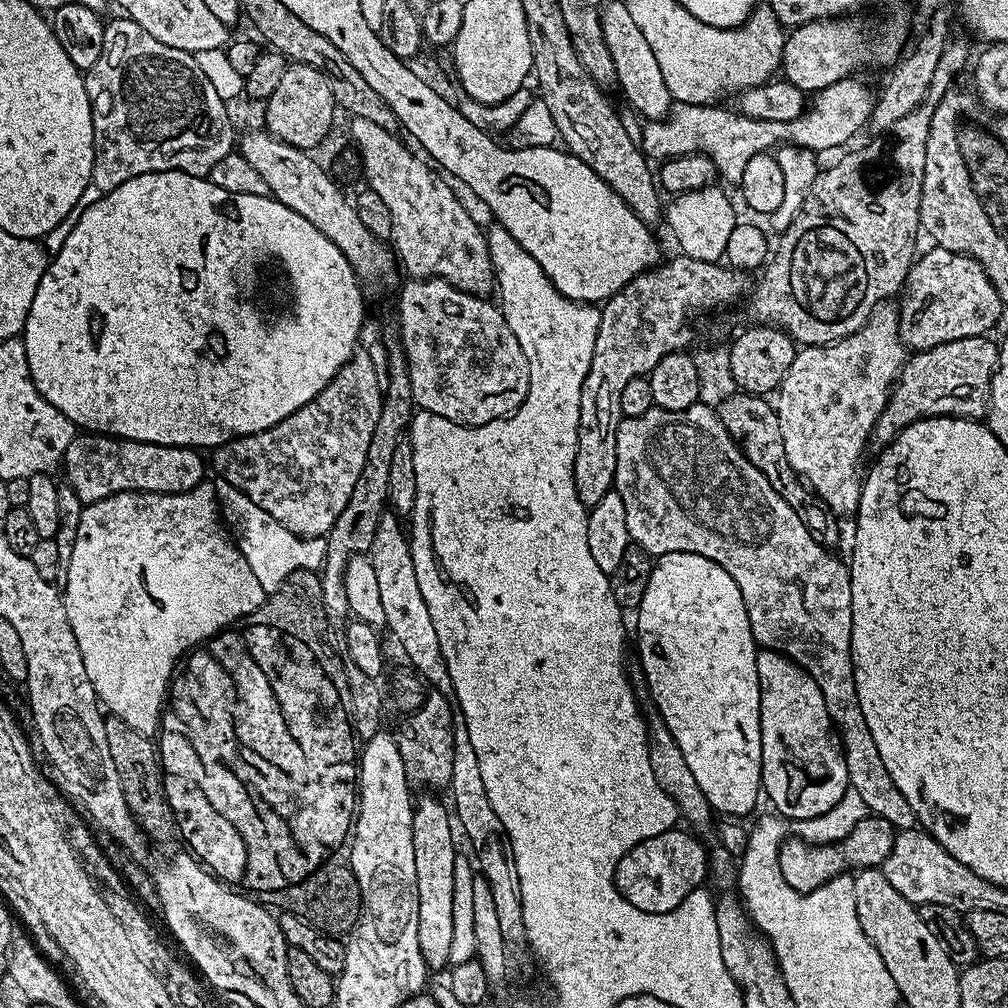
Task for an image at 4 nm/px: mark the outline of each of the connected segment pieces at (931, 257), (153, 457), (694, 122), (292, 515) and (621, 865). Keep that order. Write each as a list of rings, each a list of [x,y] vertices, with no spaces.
[[[932,246],[912,263],[908,271],[900,314],[900,336],[913,351],[928,350],[940,344],[985,335],[999,320],[1004,305],[984,267],[972,256]]]
[[[78,434],[70,442],[64,455],[62,472],[68,475],[68,484],[81,505],[93,504],[102,498],[110,498],[119,492],[157,492],[158,494],[182,494],[193,492],[199,484],[205,483],[204,460],[195,448],[162,446],[137,440],[121,440],[118,436],[99,434]]]
[[[675,103],[669,116],[661,121],[649,121],[644,127],[640,142],[641,151],[649,159],[663,162],[678,156],[693,154],[708,155],[715,163],[717,173],[725,185],[738,186],[746,170],[744,160],[744,120],[738,110],[728,110],[720,104]]]
[[[364,350],[357,351],[346,366],[338,370],[326,390],[306,402],[306,406],[294,410],[290,418],[278,422],[278,426],[270,426],[270,430],[240,436],[215,449],[216,472],[294,534],[327,537],[334,522],[338,522],[338,514],[346,510],[346,502],[350,502],[354,486],[358,486],[362,466],[366,466],[370,438],[374,438],[374,426],[378,426],[378,414],[382,414],[383,405],[381,369],[380,372],[376,369],[375,362]]]
[[[679,827],[668,829],[667,832],[658,834],[654,838],[646,838],[638,842],[638,846],[628,849],[628,853],[618,862],[616,867],[616,884],[622,884],[622,895],[626,902],[644,909],[650,914],[666,914],[676,909],[684,899],[701,887],[704,879],[710,876],[710,852],[696,836],[688,832],[680,832]]]

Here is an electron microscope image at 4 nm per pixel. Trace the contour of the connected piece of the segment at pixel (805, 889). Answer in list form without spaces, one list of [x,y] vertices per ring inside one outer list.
[[[869,815],[858,822],[847,838],[830,844],[809,844],[797,836],[787,837],[779,848],[777,871],[795,892],[806,894],[849,870],[881,867],[893,849],[897,830],[881,816]]]

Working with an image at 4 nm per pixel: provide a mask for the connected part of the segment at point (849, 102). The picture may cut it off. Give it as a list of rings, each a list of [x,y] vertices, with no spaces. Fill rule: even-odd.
[[[849,78],[842,82],[834,82],[834,86],[826,86],[811,97],[810,107],[798,118],[784,122],[778,128],[778,145],[797,144],[811,152],[823,154],[831,148],[843,149],[848,139],[856,131],[867,125],[874,103],[874,92],[871,92],[860,78]]]

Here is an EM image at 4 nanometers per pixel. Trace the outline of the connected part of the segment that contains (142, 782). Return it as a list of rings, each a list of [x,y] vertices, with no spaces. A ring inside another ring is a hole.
[[[107,715],[104,719],[106,740],[110,756],[118,767],[127,805],[145,833],[156,843],[168,842],[177,835],[176,816],[165,798],[164,773],[160,764],[157,743],[145,732],[134,730],[118,716]]]

